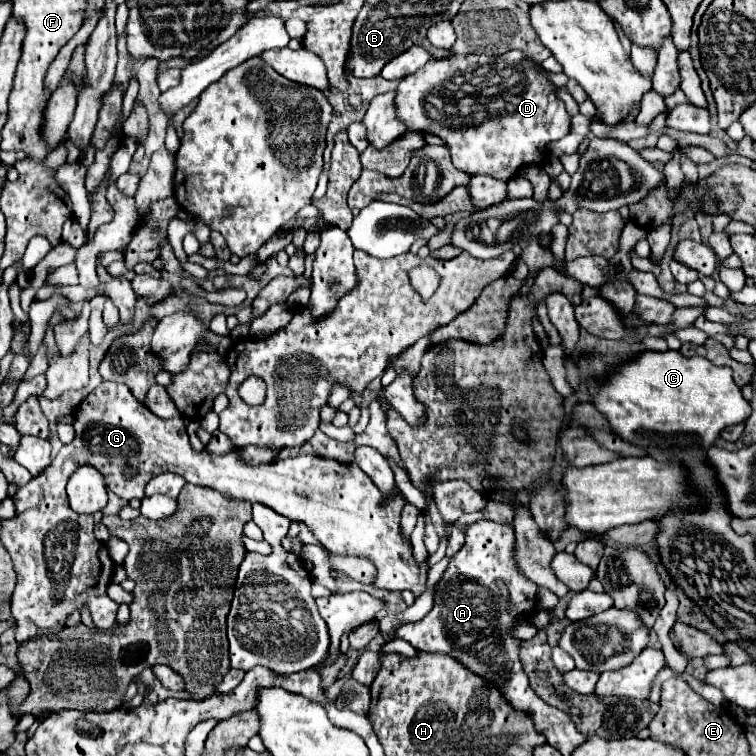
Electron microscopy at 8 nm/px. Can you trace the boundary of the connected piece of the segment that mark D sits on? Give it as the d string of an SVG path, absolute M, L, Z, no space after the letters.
M520 50L498 56L452 54L440 60L430 58L418 72L400 80L396 114L408 130L442 138L458 170L504 182L524 166L542 166L548 160L548 144L570 130L570 116L556 96L556 86Z

